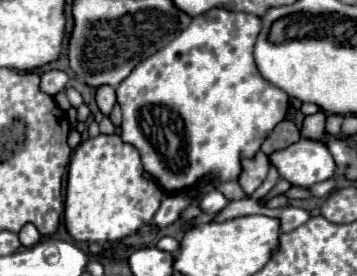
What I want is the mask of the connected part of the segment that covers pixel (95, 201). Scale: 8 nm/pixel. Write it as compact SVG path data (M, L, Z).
M98 135L94 139L82 141L68 165L68 183L66 183L66 203L64 203L64 223L68 233L76 241L94 241L94 243L106 243L106 241L118 241L126 235L132 235L142 225L152 221L154 213L160 207L160 201L164 197L164 191L154 183L154 179L144 171L140 155L136 147L124 143L118 135Z

